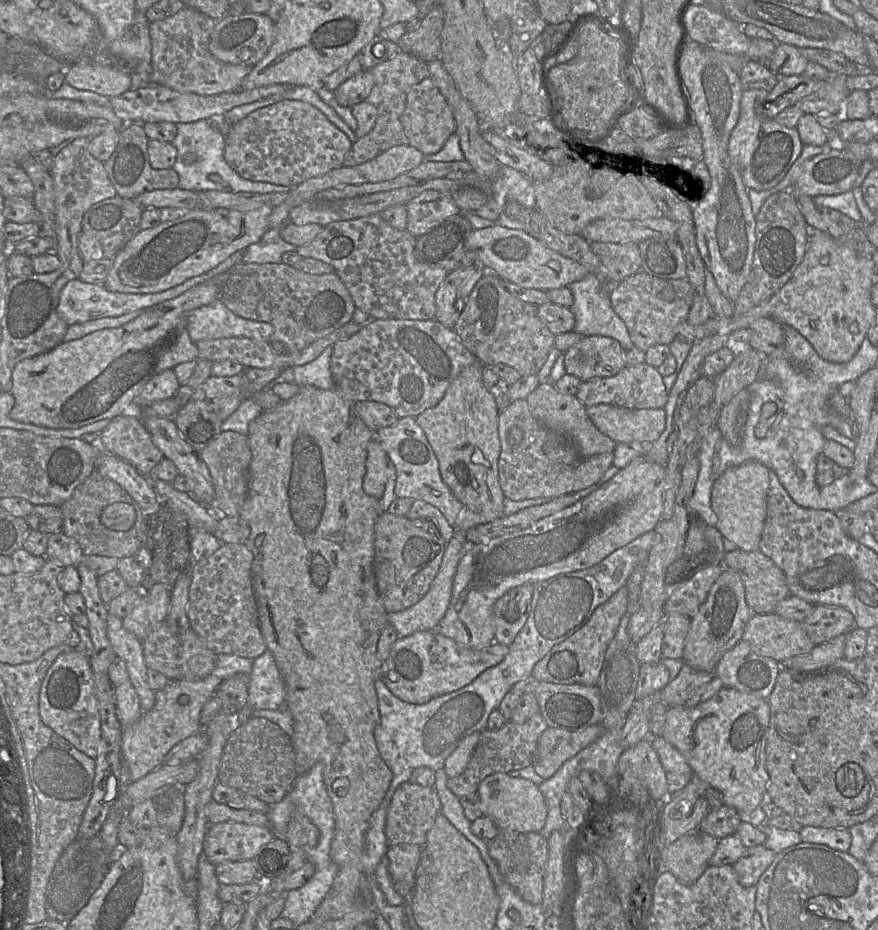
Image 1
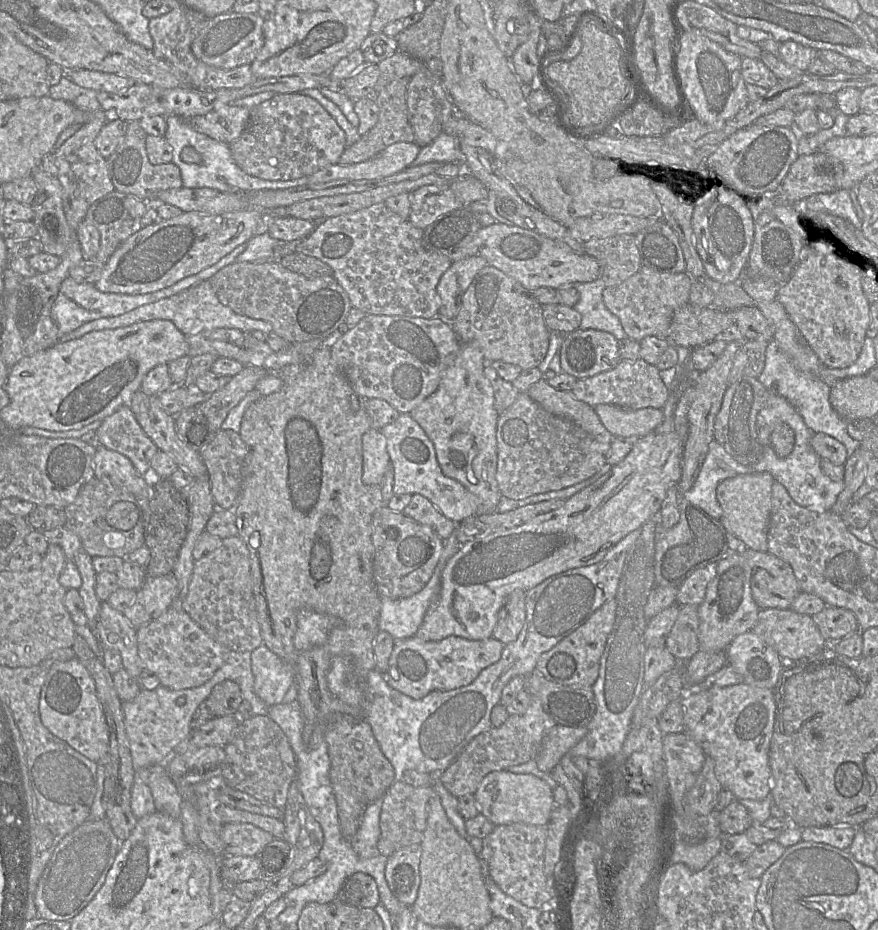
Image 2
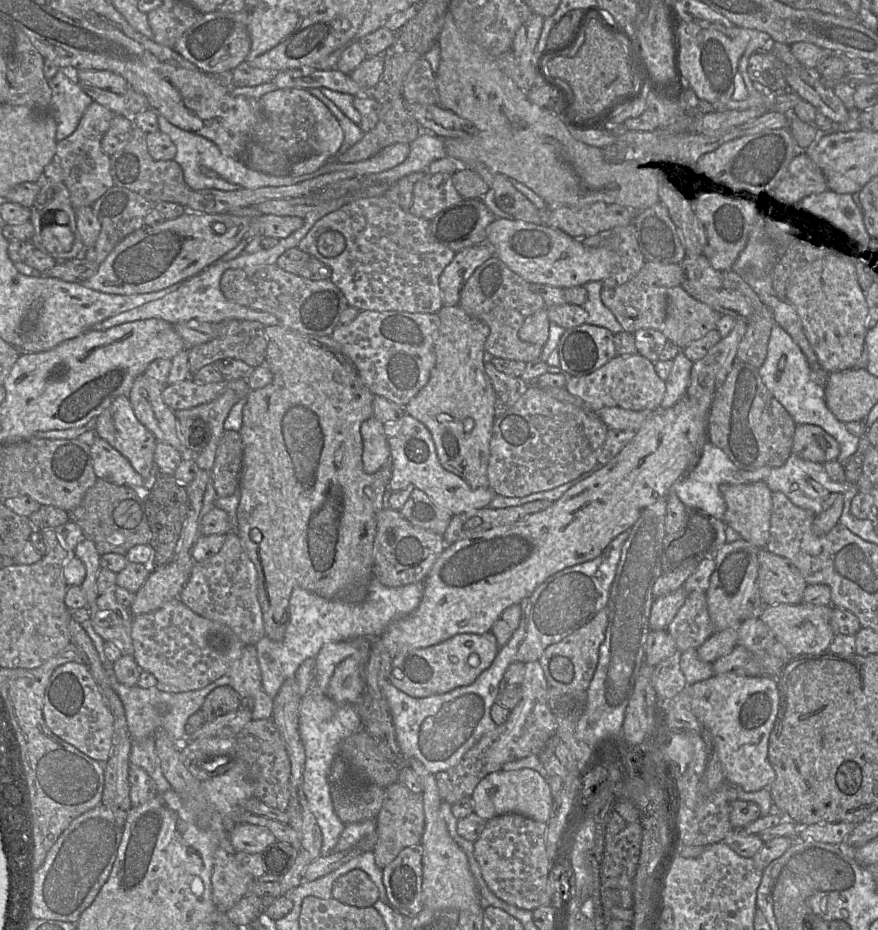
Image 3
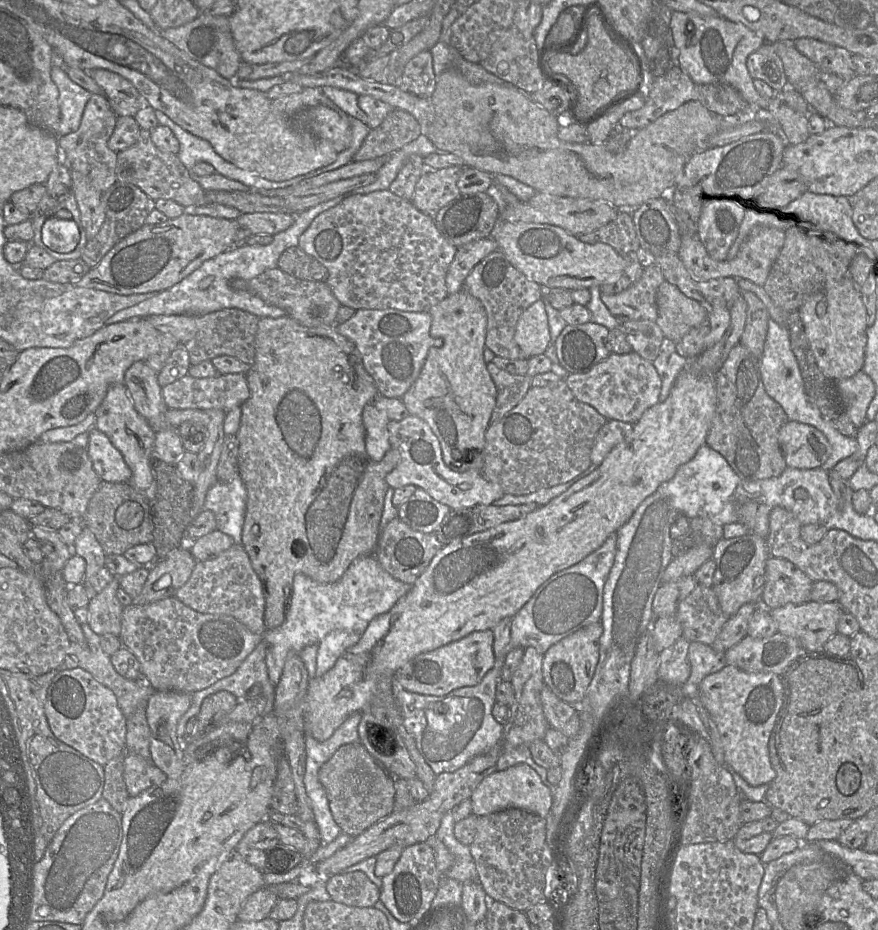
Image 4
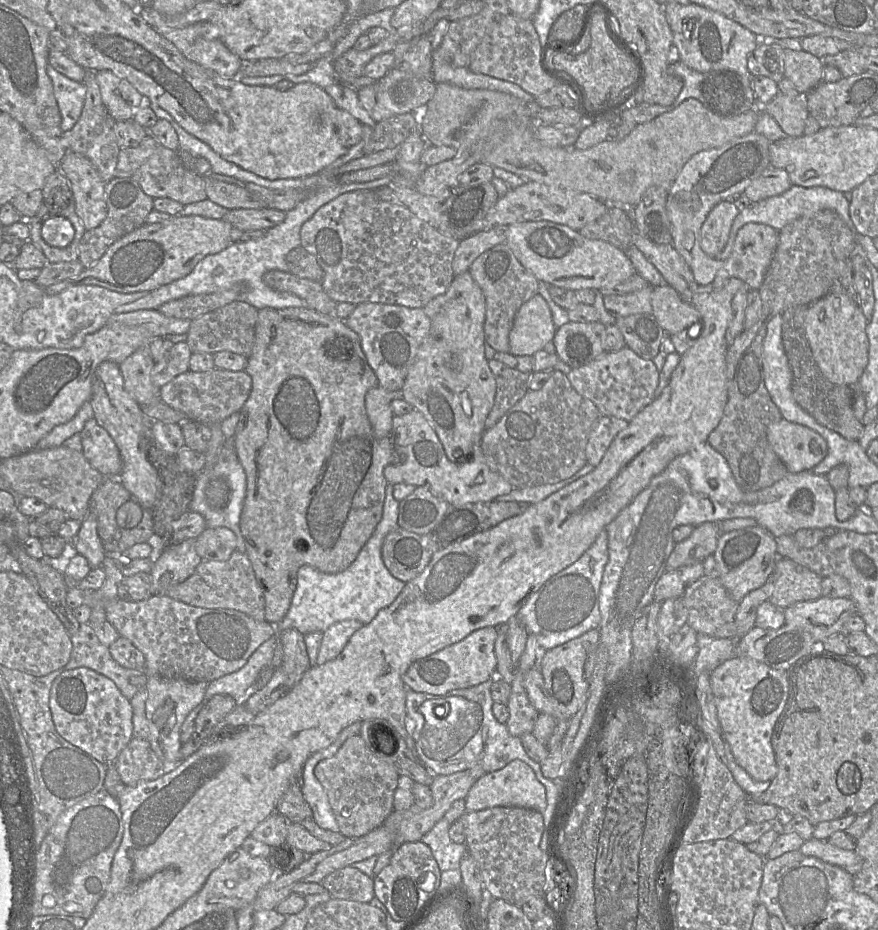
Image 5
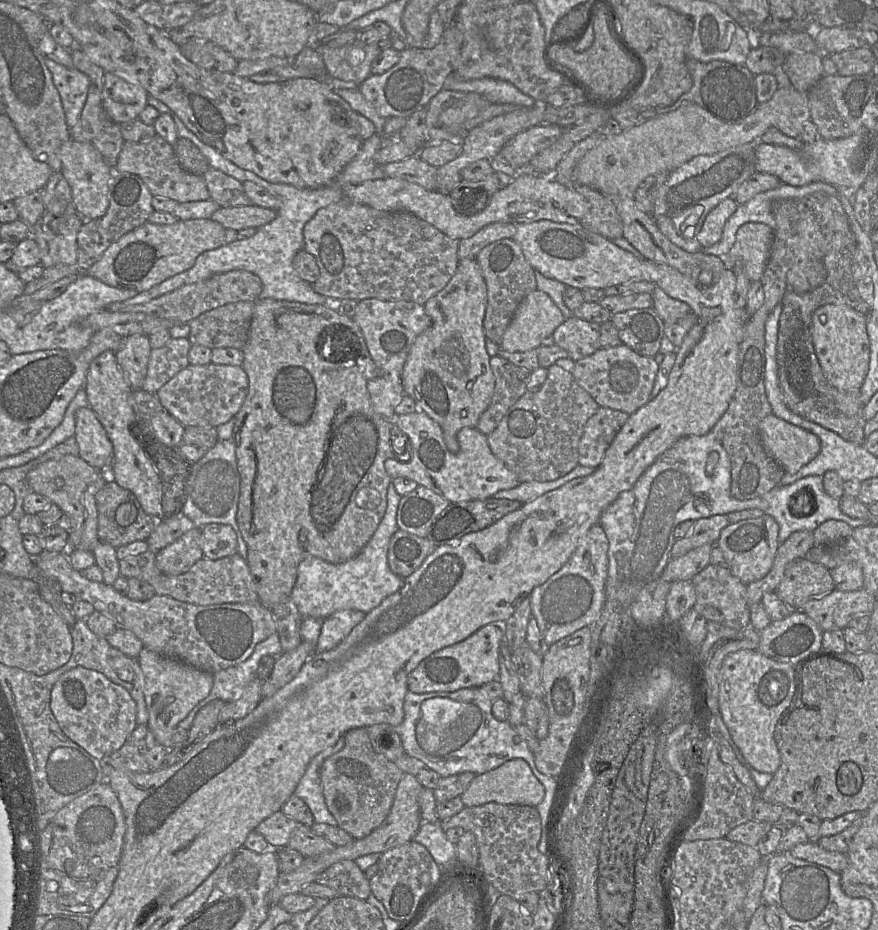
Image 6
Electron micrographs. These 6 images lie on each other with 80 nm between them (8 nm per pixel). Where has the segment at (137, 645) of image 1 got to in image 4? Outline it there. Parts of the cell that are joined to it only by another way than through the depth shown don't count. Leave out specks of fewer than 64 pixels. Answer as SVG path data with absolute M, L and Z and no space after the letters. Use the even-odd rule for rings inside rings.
M114 577L101 592L91 594L88 604L88 624L99 636L112 634L119 637L121 632L121 615L124 607L120 604L116 596L117 589L120 587L118 578Z

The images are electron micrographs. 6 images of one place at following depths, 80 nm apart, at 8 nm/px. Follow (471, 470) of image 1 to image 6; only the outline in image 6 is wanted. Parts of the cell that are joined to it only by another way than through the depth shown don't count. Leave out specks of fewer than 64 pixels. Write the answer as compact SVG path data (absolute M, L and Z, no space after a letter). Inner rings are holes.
M476 258L459 260L456 272L451 278L451 280L447 283L447 285L441 291L439 291L434 296L432 296L423 305L426 315L431 319L431 326L422 334L417 336L408 353L408 356L406 358L406 361L402 369L401 381L402 381L404 394L414 399L419 411L423 411L430 418L432 418L436 423L440 425L443 431L445 444L448 450L452 453L457 453L460 449L459 442L457 440L458 432L465 427L476 427L476 424L481 414L489 406L494 393L495 377L490 366L491 357L489 356L486 350L487 337L485 335L484 327L483 327L486 305L487 305L487 285Z

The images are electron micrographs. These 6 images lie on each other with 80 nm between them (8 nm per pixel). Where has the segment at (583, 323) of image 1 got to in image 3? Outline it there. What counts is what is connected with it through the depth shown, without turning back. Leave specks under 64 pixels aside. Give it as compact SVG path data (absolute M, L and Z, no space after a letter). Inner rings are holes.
M591 281L585 284L584 287L588 294L586 302L582 305L588 313L585 323L607 328L613 334L623 331L614 314L601 300L602 282Z

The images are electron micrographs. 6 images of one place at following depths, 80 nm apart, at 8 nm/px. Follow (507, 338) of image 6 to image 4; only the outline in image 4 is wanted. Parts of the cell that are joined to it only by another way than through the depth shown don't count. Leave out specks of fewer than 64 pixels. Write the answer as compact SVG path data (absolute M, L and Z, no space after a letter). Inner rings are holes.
M537 300L520 315L514 339L527 359L545 353L551 336L544 300Z

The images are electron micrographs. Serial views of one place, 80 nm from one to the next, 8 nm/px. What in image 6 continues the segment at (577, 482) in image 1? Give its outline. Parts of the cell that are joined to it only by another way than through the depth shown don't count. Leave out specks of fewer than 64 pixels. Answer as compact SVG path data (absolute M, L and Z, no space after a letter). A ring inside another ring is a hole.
M555 363L548 368L548 375L541 386L540 390L537 392L528 392L526 391L516 403L514 403L506 412L498 426L495 428L495 430L487 435L488 444L490 447L490 450L492 453L501 460L504 465L512 471L516 477L518 478L520 483L524 482L530 482L530 481L536 481L536 482L546 482L546 481L552 481L556 480L566 474L568 474L571 470L573 470L578 464L578 446L581 439L581 436L583 434L584 425L587 422L587 420L596 413L597 409L600 407L596 401L590 396L590 394L584 390L579 384L575 381L572 373L564 370L560 366L556 365Z

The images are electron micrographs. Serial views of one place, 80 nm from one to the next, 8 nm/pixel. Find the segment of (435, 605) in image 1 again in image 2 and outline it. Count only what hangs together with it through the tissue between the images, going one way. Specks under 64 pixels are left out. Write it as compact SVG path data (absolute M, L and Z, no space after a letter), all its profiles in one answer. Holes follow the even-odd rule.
M458 525L445 540L444 549L434 573L418 593L402 599L381 597L379 629L388 632L395 641L416 635L428 609L437 600L441 589L441 576L448 560L462 546L457 540Z

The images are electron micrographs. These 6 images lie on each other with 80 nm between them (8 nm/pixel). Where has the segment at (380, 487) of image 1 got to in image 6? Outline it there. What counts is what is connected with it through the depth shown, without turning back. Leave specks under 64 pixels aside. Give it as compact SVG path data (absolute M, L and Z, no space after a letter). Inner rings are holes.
M381 373L367 383L373 410L384 419L393 420L395 407L403 398L401 375Z

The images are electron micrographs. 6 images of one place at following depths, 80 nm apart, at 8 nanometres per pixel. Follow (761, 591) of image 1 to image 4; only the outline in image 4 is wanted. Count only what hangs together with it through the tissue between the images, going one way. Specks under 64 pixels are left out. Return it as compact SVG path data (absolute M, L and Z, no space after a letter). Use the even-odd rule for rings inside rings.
M769 556L760 604L768 610L811 600L813 581L792 562Z

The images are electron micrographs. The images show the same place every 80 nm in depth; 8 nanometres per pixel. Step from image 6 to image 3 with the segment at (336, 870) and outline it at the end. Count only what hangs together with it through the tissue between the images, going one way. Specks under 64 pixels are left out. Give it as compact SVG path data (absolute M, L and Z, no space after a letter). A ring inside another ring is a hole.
M354 869L334 881L332 898L344 905L366 908L379 899L379 892L367 873Z

